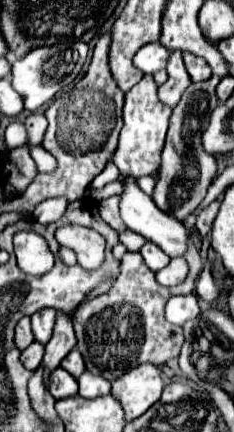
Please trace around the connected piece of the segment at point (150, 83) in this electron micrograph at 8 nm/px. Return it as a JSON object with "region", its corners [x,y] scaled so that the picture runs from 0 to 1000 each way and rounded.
{"region":[[[615,174],[547,215],[530,238],[530,294],[513,303],[513,331],[487,350],[487,377],[521,405],[607,410],[641,405],[684,387],[684,354],[701,340],[718,275],[735,252],[675,229],[675,197],[658,192],[650,174]]]}

